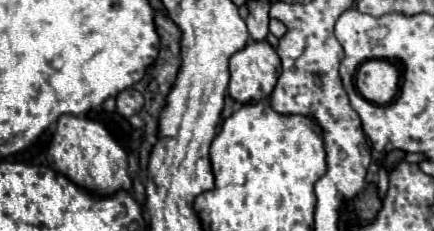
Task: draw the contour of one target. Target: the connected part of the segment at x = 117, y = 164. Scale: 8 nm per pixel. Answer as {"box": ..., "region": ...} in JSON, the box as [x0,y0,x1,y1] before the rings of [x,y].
{"box":[46,115,132,195],"region":[[[62,115],[58,119],[50,147],[46,151],[46,159],[54,171],[64,173],[76,185],[98,195],[112,195],[118,189],[128,191],[132,187],[126,171],[128,169],[126,151],[116,143],[116,139],[106,131],[104,125],[86,117]]]}

